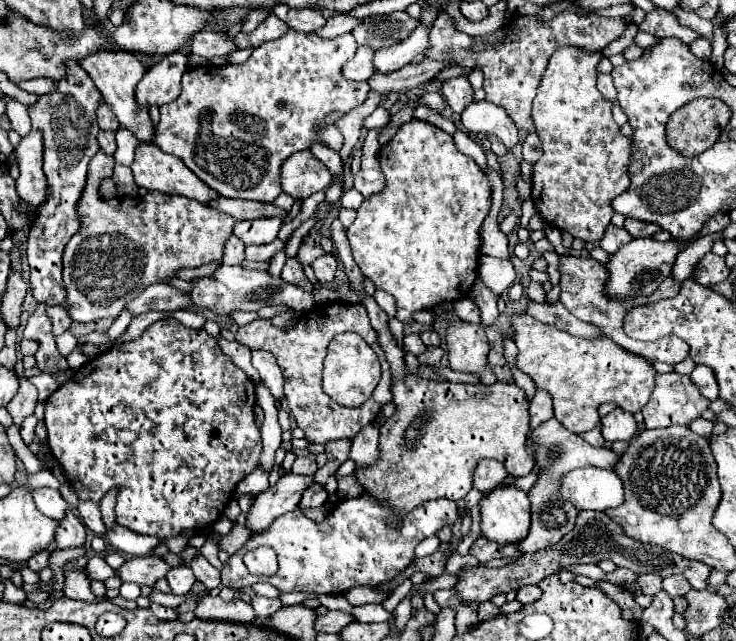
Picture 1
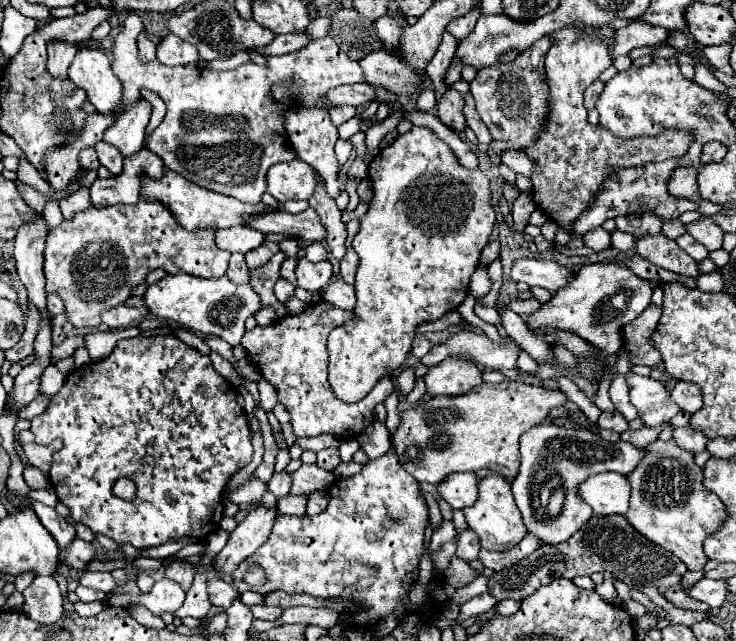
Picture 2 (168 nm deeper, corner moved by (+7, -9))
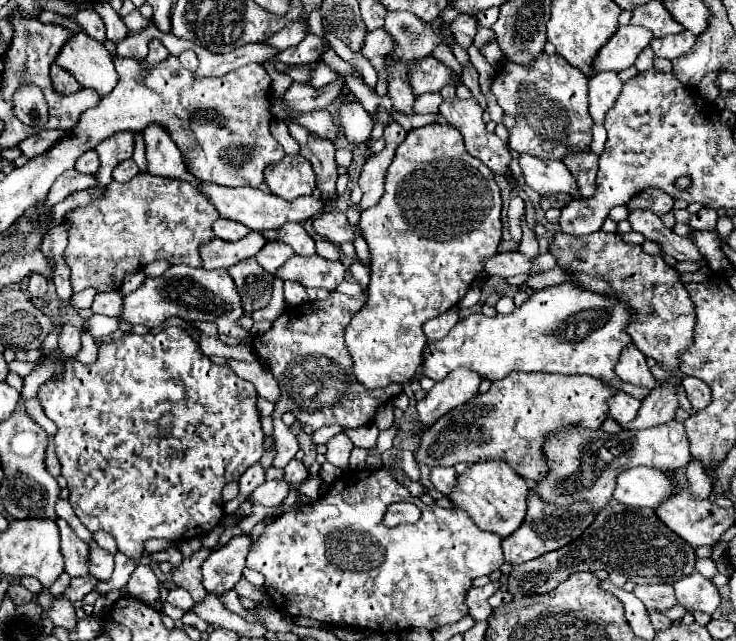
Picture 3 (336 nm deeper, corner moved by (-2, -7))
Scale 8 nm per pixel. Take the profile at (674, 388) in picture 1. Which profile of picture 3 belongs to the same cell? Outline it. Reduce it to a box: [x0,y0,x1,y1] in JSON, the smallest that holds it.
[615,346,655,390]

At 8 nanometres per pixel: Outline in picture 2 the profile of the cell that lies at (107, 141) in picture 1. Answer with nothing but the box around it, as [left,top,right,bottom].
[80,148,98,170]

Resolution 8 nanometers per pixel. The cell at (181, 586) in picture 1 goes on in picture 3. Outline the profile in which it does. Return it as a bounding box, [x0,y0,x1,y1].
[167,588,195,612]

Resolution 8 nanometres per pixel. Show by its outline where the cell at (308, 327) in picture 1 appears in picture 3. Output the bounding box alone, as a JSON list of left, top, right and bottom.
[253,292,403,468]

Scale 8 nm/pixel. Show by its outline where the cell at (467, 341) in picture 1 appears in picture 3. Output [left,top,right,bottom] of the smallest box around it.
[417,368,481,426]

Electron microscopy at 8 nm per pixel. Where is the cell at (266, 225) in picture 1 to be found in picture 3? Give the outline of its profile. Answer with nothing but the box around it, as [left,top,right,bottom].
[213,218,251,242]

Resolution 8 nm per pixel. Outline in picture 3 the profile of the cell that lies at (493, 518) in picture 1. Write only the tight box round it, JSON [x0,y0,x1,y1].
[451,462,527,538]

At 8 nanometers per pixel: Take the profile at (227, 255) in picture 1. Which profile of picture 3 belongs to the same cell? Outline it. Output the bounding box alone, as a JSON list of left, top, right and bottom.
[227,258,273,314]

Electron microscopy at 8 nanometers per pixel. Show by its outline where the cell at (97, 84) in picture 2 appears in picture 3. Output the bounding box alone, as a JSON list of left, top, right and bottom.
[55,32,117,96]

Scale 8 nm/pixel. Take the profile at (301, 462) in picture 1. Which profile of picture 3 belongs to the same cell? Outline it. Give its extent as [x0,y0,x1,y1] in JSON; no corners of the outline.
[251,478,289,506]

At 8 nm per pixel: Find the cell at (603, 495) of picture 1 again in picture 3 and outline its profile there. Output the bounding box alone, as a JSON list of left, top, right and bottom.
[613,466,673,508]

